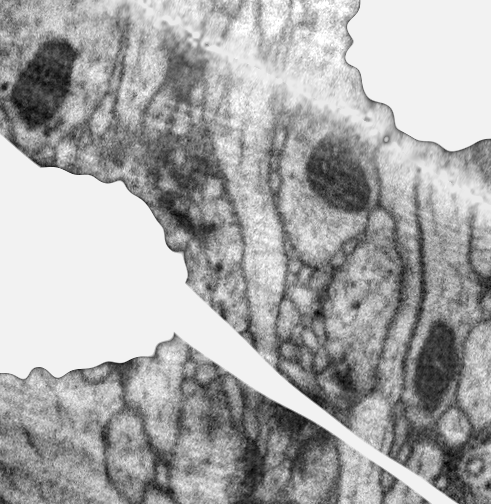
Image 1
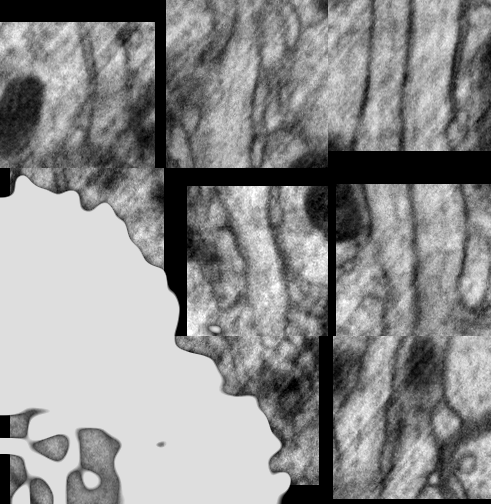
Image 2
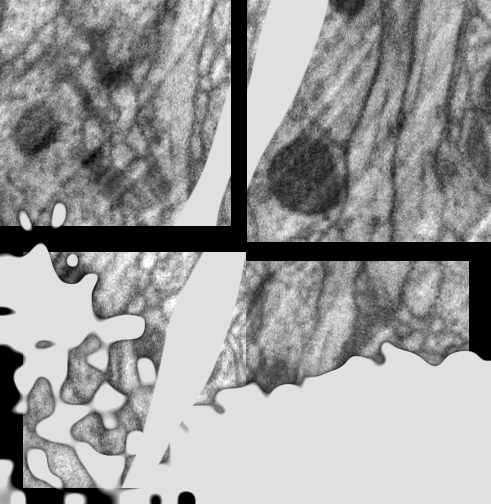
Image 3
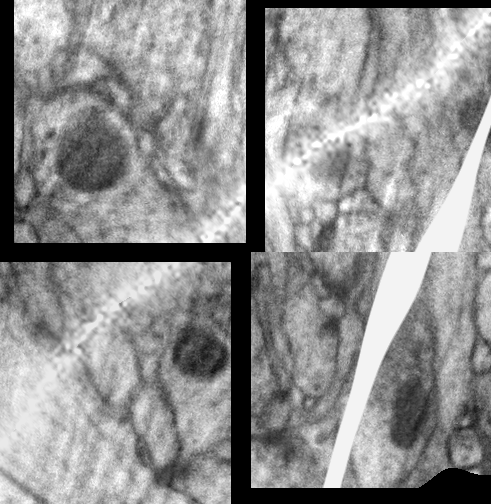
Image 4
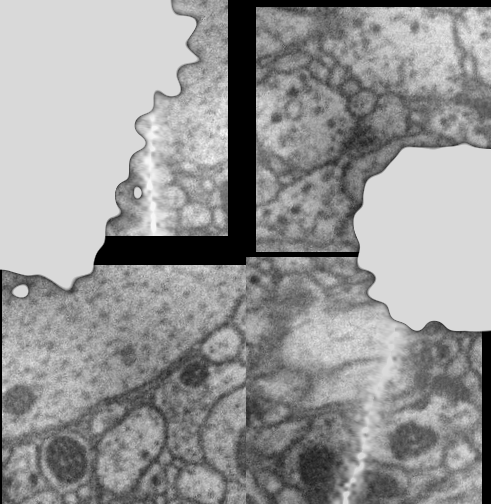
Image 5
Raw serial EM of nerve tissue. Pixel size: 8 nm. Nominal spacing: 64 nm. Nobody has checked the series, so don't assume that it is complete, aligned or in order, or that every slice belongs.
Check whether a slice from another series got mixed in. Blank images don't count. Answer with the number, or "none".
5

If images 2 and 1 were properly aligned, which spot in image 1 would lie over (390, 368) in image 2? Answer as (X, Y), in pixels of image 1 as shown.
(403, 364)

